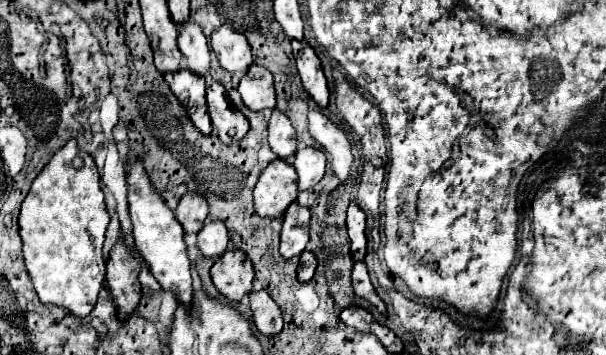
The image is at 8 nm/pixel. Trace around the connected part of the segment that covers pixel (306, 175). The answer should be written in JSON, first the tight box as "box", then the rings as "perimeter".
{"box":[292,148,326,190],"perimeter":[[[298,148],[292,166],[298,172],[298,190],[308,190],[324,178],[326,156],[316,148]]]}

